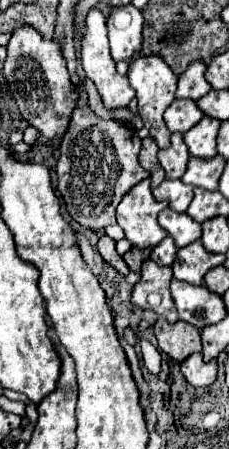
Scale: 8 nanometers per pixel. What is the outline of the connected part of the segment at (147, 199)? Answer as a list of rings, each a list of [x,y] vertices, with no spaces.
[[[144,179],[132,187],[118,205],[118,225],[134,247],[154,247],[168,233],[158,225],[156,217],[166,207],[166,201],[156,201],[150,191],[150,181]]]

